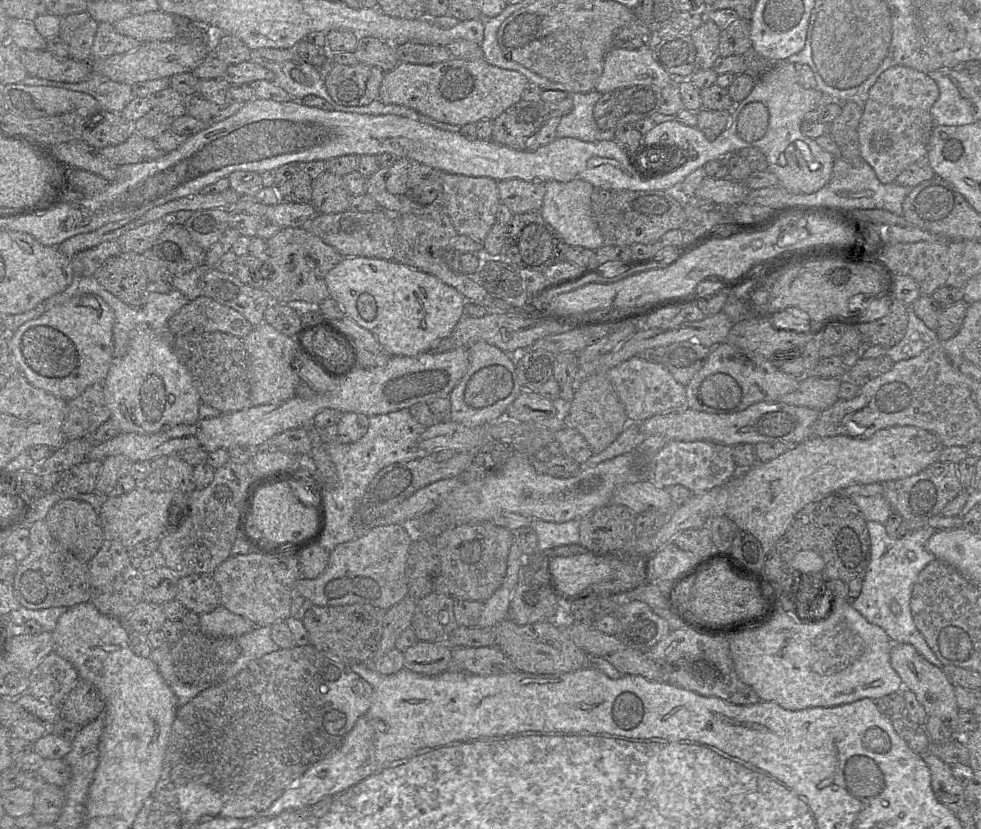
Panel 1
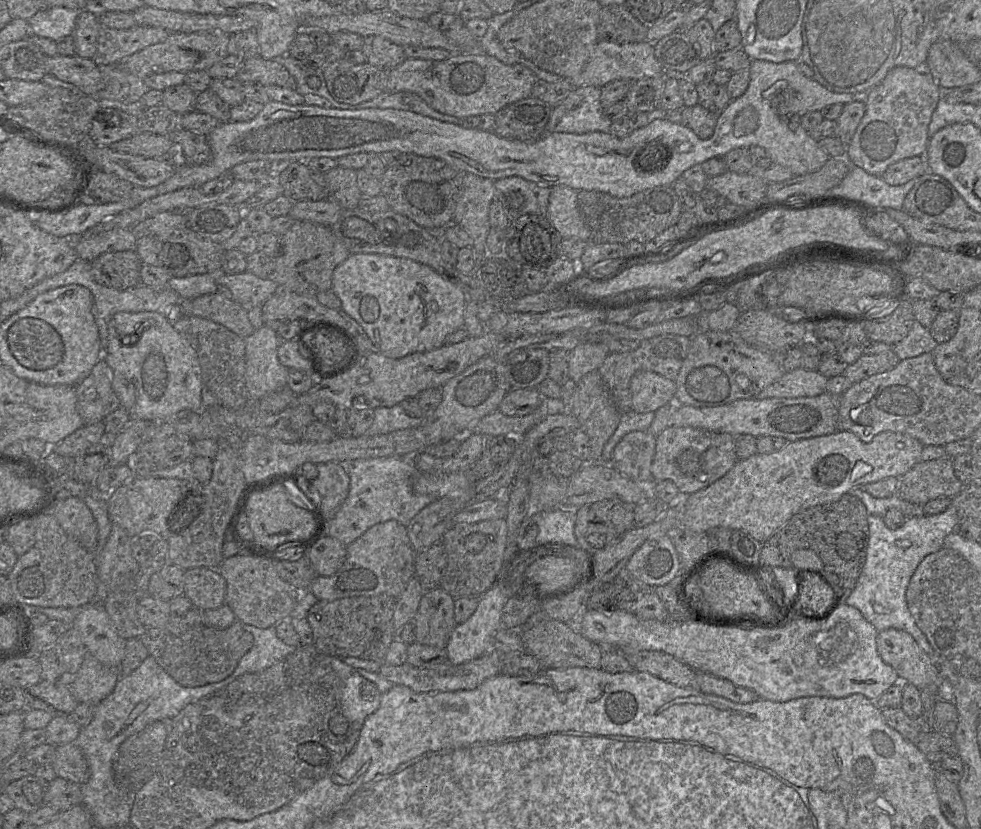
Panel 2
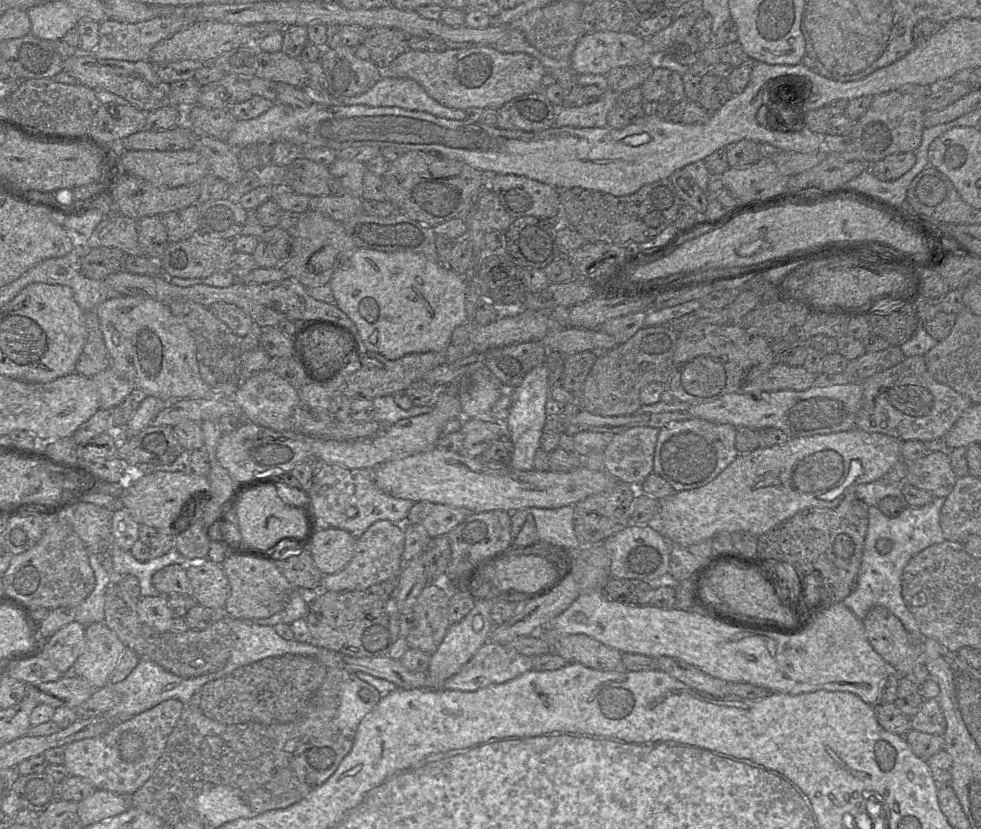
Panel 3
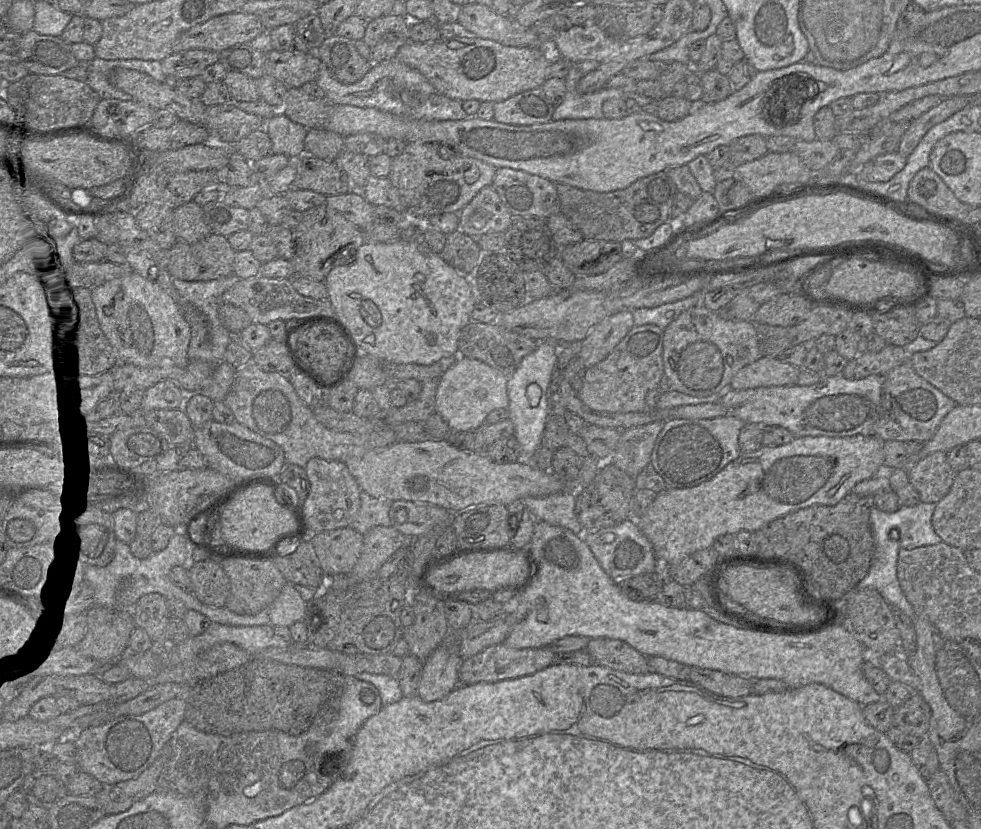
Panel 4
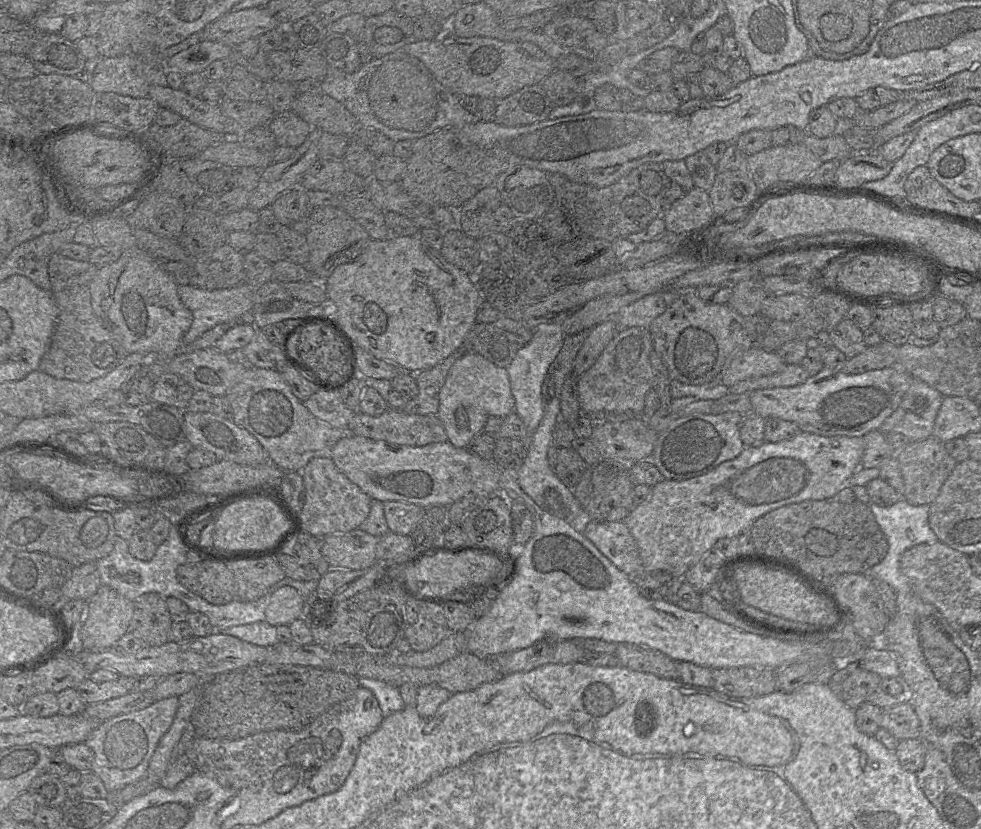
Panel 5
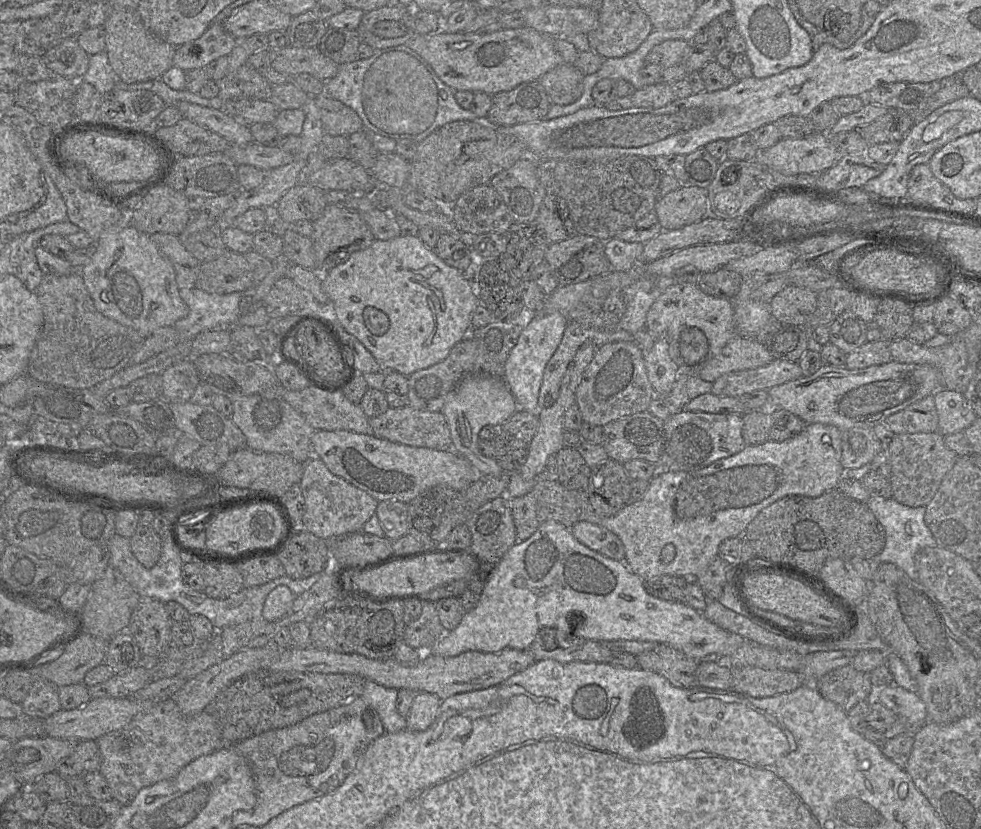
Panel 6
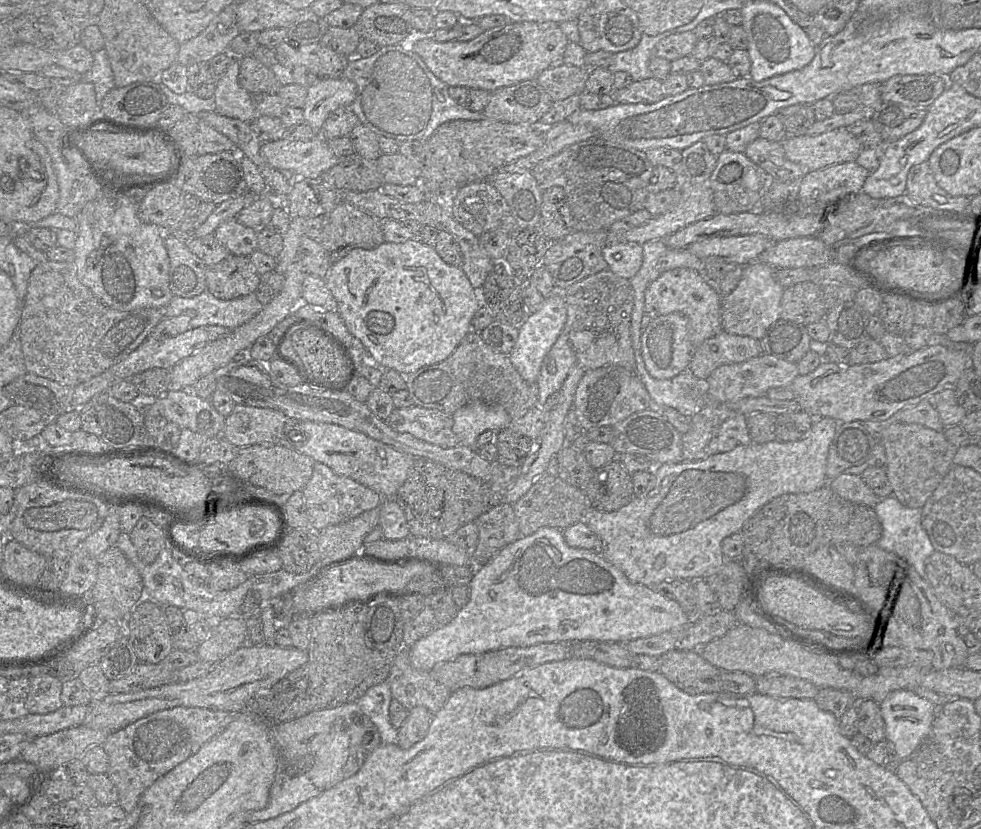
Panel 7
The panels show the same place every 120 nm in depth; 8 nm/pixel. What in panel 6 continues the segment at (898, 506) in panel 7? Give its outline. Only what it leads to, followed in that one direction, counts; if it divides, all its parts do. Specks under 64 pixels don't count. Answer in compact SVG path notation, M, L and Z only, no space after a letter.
M871 496L867 502L885 532L885 546L883 550L870 561L873 564L892 563L902 569L911 579L918 580L915 566L916 554L925 547L937 547L935 538L924 521L926 507L908 507L894 498Z

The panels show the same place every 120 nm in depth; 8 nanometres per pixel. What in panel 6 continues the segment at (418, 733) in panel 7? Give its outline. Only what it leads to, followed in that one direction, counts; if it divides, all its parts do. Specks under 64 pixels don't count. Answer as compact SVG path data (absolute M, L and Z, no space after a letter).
M427 692L416 693L406 717L406 729L415 732L427 730L437 718L441 703L442 700L434 694Z

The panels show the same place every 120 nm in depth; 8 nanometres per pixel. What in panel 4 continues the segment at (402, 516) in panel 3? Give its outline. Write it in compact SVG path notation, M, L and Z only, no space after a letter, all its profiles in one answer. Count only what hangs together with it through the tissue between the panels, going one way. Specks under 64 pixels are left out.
M362 491L360 508L348 527L365 535L376 526L392 526L390 507L393 502L386 498L375 498Z

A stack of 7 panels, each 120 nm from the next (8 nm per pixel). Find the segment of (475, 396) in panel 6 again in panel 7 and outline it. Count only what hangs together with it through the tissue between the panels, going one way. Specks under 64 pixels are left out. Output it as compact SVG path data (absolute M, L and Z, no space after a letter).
M480 401L466 404L455 411L452 417L453 432L459 444L473 449L476 448L476 440L482 432L498 432L510 423L510 416L502 405Z

